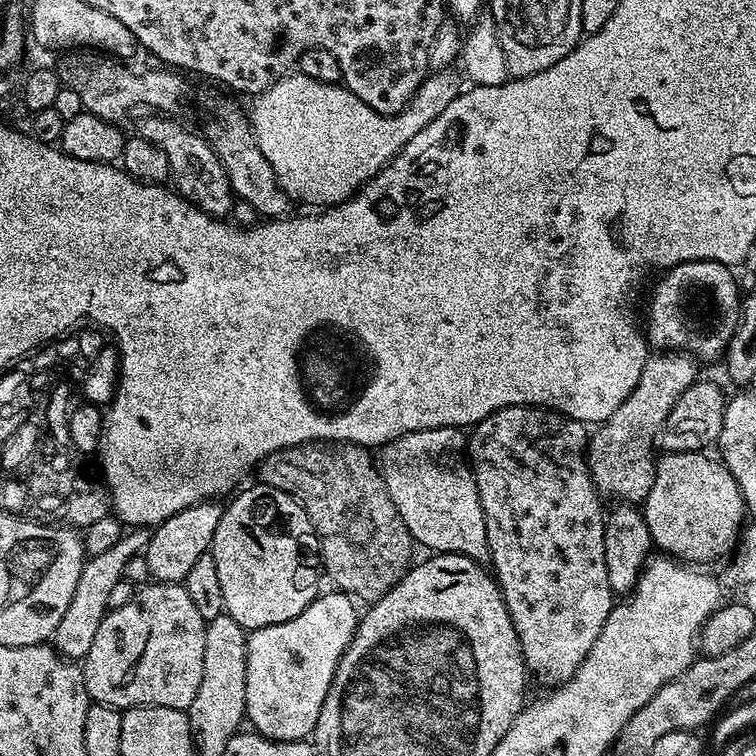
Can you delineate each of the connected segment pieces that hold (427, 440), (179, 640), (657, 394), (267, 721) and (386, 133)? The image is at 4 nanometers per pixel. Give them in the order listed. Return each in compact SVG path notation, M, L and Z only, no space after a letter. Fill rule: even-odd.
M434 427L412 431L381 448L378 467L395 509L417 545L422 544L428 548L427 551L436 554L462 553L474 561L486 564L491 561L491 556L486 538L485 515L482 514L481 496L471 465L463 456L465 448L466 436L459 428Z
M149 582L137 587L126 606L113 608L102 618L102 626L98 626L98 634L94 634L94 642L82 661L89 701L121 710L142 706L187 710L202 683L202 654L206 654L206 622L183 583Z
M675 350L649 355L646 366L642 366L642 375L638 377L638 386L630 390L630 398L626 398L626 402L589 435L586 441L588 469L601 497L616 496L612 498L635 505L648 497L650 486L654 486L658 459L657 453L652 453L652 447L657 447L660 429L674 402L696 383L696 367L698 364L693 357Z
M331 591L317 595L290 622L248 632L244 715L247 723L267 740L307 741L316 728L338 662L358 623L353 597L347 592Z
M455 71L433 72L424 77L420 89L412 95L408 107L393 116L383 116L366 106L362 98L358 98L349 88L340 84L318 82L309 76L289 74L274 82L264 92L251 97L252 112L250 123L252 132L256 135L258 150L270 162L270 170L276 175L282 191L293 201L301 200L304 204L320 204L316 206L335 206L346 202L360 191L367 180L374 178L386 165L396 157L418 134L418 130L430 126L450 102L462 91L460 80Z

